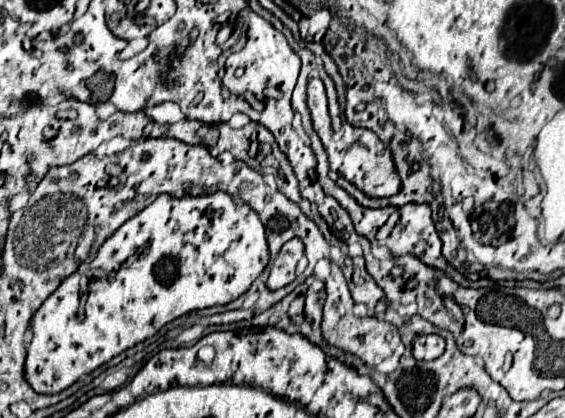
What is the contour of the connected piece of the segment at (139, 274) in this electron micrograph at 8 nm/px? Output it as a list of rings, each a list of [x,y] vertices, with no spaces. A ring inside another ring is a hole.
[[[216,192],[216,194],[210,194],[210,196],[184,196],[184,198],[172,198],[172,196],[158,196],[148,208],[144,208],[140,214],[136,214],[134,218],[130,218],[126,224],[122,224],[122,228],[118,228],[104,244],[102,248],[98,250],[98,256],[90,262],[90,264],[82,264],[78,268],[78,272],[74,272],[72,276],[68,276],[60,288],[42,304],[42,308],[34,314],[32,318],[32,332],[34,332],[34,338],[30,342],[30,350],[28,350],[28,356],[26,356],[26,380],[28,384],[34,388],[34,392],[38,394],[58,394],[66,388],[70,388],[78,378],[94,372],[98,366],[106,364],[108,360],[112,360],[114,356],[118,356],[120,352],[136,346],[138,342],[144,342],[146,338],[154,336],[162,326],[166,326],[168,322],[188,314],[188,312],[194,312],[194,310],[202,310],[202,308],[210,308],[210,306],[222,306],[222,304],[228,304],[232,300],[236,300],[238,296],[242,296],[250,286],[252,282],[262,274],[262,270],[266,268],[270,260],[270,252],[268,252],[268,244],[266,244],[266,232],[264,232],[264,224],[260,222],[258,214],[248,206],[240,206],[236,208],[234,200],[230,194],[226,192]],[[90,270],[96,270],[100,272],[100,276],[92,276],[90,282],[88,282],[88,288],[86,288],[86,296],[82,298],[82,288],[80,288],[80,280],[82,276],[86,276]]]

